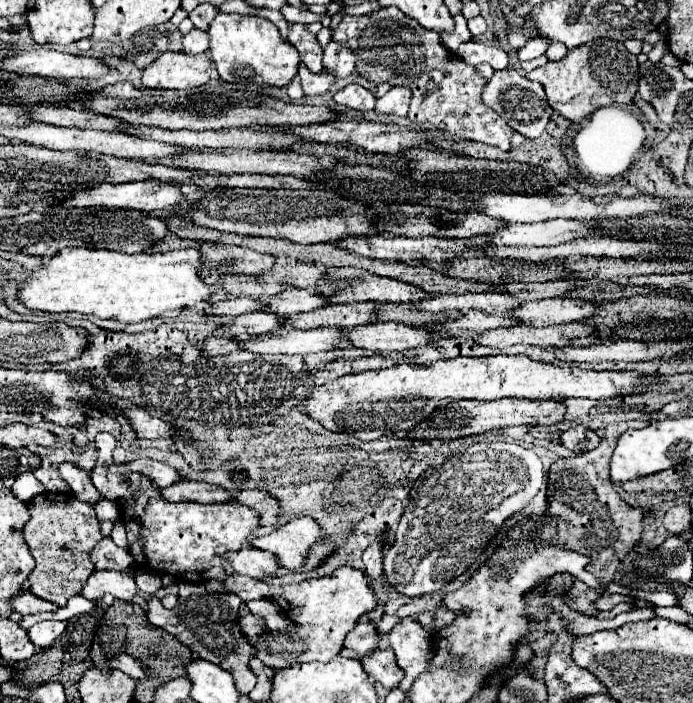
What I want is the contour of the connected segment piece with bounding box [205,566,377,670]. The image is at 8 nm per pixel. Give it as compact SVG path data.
M341 566L323 578L307 578L299 584L289 586L269 586L261 580L231 574L223 584L219 580L205 582L209 592L229 592L239 594L241 600L251 598L273 598L287 618L293 622L297 632L291 634L269 634L265 632L263 640L253 640L255 658L267 664L273 670L287 668L299 662L329 662L333 656L341 652L341 644L349 630L355 628L357 618L377 606L377 596L369 588L365 574L351 566Z

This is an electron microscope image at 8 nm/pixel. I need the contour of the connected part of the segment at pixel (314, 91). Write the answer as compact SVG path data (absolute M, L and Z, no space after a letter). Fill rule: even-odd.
M305 64L299 66L299 80L301 80L301 86L305 90L307 96L317 96L317 94L325 94L331 84L335 82L335 76L331 76L327 70L323 70L321 74L313 74L307 70Z

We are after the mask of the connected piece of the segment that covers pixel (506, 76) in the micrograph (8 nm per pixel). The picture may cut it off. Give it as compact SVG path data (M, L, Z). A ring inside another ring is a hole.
M505 68L505 70L497 70L493 74L493 78L487 82L485 90L483 90L483 102L495 110L501 118L505 118L505 122L521 132L525 138L537 138L545 132L547 122L553 116L553 108L547 104L545 98L545 90L541 84L527 80L523 74L519 74L513 68Z

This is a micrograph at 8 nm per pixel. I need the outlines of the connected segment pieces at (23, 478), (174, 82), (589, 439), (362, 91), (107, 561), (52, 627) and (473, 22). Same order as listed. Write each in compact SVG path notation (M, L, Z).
M25 472L21 474L15 484L13 484L13 494L21 500L21 502L31 502L39 492L43 492L43 484L31 474Z
M161 54L153 64L143 70L141 84L159 90L191 90L209 82L213 62L207 54Z
M575 426L571 430L565 430L559 440L565 448L573 452L589 452L599 446L599 436L585 426Z
M349 84L349 86L345 86L343 90L339 90L339 92L333 96L333 100L335 100L337 104L343 104L343 106L353 108L353 110L363 110L363 112L375 108L375 96L373 96L367 88L359 86L359 84Z
M103 538L91 552L91 560L95 564L97 570L117 570L117 572L133 572L135 576L135 570L133 568L133 560L129 556L127 550L115 546L115 542L111 538Z
M43 620L43 622L37 622L35 626L31 626L27 630L27 636L29 640L39 646L39 648L47 648L53 644L53 640L63 634L65 630L65 622L57 622L57 620Z
M483 16L471 18L471 20L467 20L467 24L469 24L469 32L471 32L471 36L473 36L473 38L479 38L479 36L483 36L483 32L487 30L487 24L485 24Z

